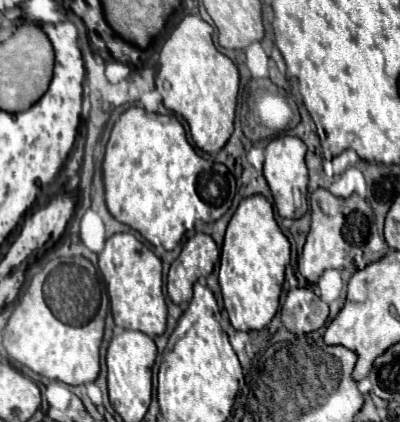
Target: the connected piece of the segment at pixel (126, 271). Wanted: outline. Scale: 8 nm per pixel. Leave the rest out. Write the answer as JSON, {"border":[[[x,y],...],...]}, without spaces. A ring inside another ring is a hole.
{"border":[[[120,232],[106,240],[106,248],[100,252],[98,266],[106,280],[110,308],[116,326],[128,330],[140,330],[148,336],[160,336],[166,330],[166,302],[162,294],[162,262],[160,258],[134,234]]]}

